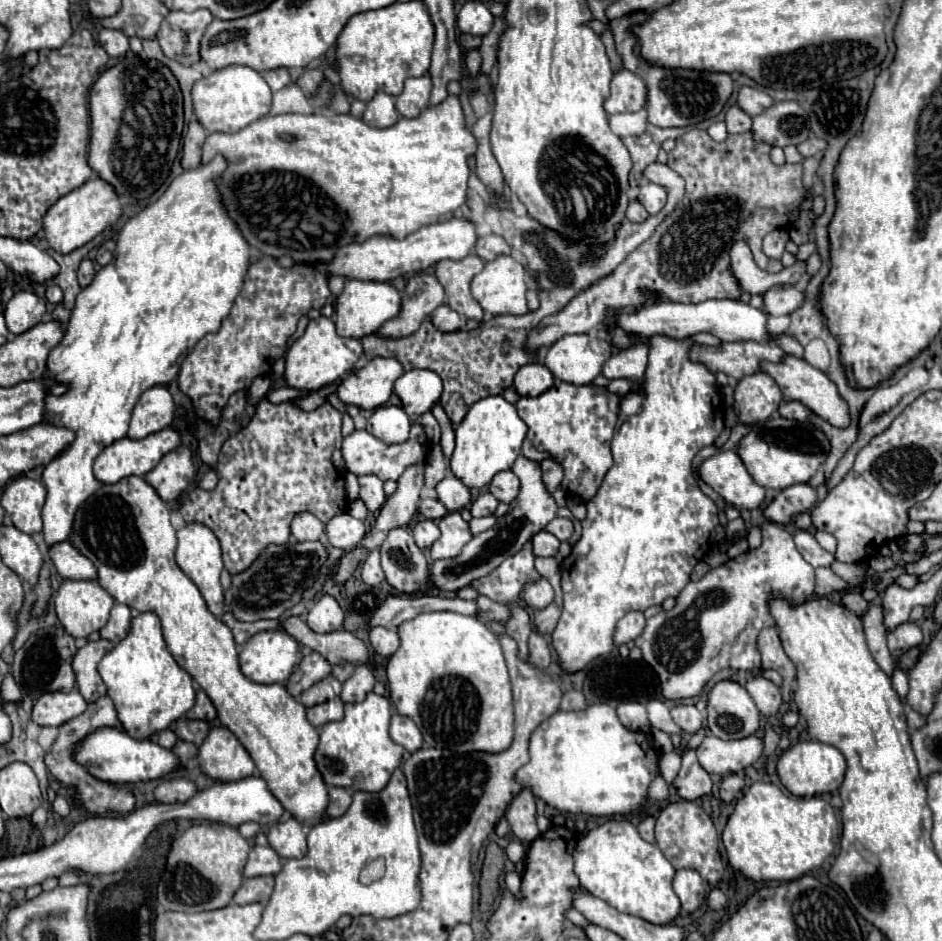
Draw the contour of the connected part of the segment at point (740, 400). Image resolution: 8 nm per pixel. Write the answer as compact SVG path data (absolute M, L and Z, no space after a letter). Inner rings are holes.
M759 371L745 375L735 387L735 413L741 423L751 425L765 421L771 413L777 411L783 395L773 377Z

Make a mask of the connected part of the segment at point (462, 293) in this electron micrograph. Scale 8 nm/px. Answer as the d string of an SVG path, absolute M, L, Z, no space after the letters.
M467 255L461 261L439 261L435 275L445 289L447 305L459 315L475 321L483 321L483 309L471 295L471 279L483 269L485 261L477 255Z

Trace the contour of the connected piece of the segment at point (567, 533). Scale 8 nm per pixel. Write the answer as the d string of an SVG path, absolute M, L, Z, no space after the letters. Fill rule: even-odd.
M555 517L553 521L547 523L545 531L553 533L559 541L567 541L571 535L573 535L573 523L569 519L563 519L563 517Z

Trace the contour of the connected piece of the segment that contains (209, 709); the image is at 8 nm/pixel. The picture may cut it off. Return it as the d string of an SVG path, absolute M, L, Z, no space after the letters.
M203 689L197 691L197 703L195 703L195 707L193 707L185 717L187 717L187 719L203 719L203 721L213 721L213 719L217 717L213 703L211 703L211 699L205 695Z

